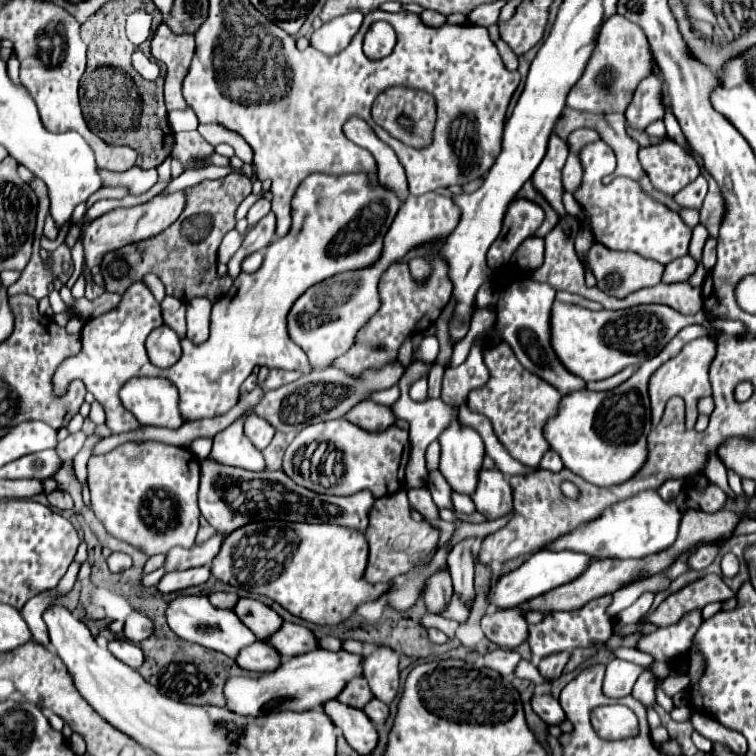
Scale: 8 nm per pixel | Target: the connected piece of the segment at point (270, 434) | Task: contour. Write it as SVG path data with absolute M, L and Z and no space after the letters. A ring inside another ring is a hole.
M250 414L244 422L244 434L248 436L248 440L258 450L264 450L274 438L274 428L264 418L258 418L256 414Z

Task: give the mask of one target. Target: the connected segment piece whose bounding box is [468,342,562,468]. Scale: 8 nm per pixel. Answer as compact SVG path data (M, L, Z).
M506 342L484 350L484 362L488 366L490 378L480 390L472 390L468 394L470 410L484 414L492 422L494 434L514 460L522 462L528 468L538 468L544 450L548 450L548 442L544 442L542 428L544 422L556 414L558 402L562 398L560 392L540 376L528 372L516 360L512 348Z

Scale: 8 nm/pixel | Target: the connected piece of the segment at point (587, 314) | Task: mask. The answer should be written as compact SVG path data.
M554 302L550 312L550 346L568 372L584 378L586 382L604 380L630 364L642 364L648 358L656 356L684 326L690 324L700 324L720 334L734 334L734 336L746 334L744 322L716 318L706 308L700 310L698 314L684 316L664 304L634 306L620 312L608 312L608 310L592 312L576 304Z

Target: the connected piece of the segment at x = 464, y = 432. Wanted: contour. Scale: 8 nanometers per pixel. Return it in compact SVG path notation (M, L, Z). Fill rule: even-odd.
M458 418L438 436L440 442L440 472L450 488L462 494L476 490L476 474L482 468L484 444L476 430L462 424Z

